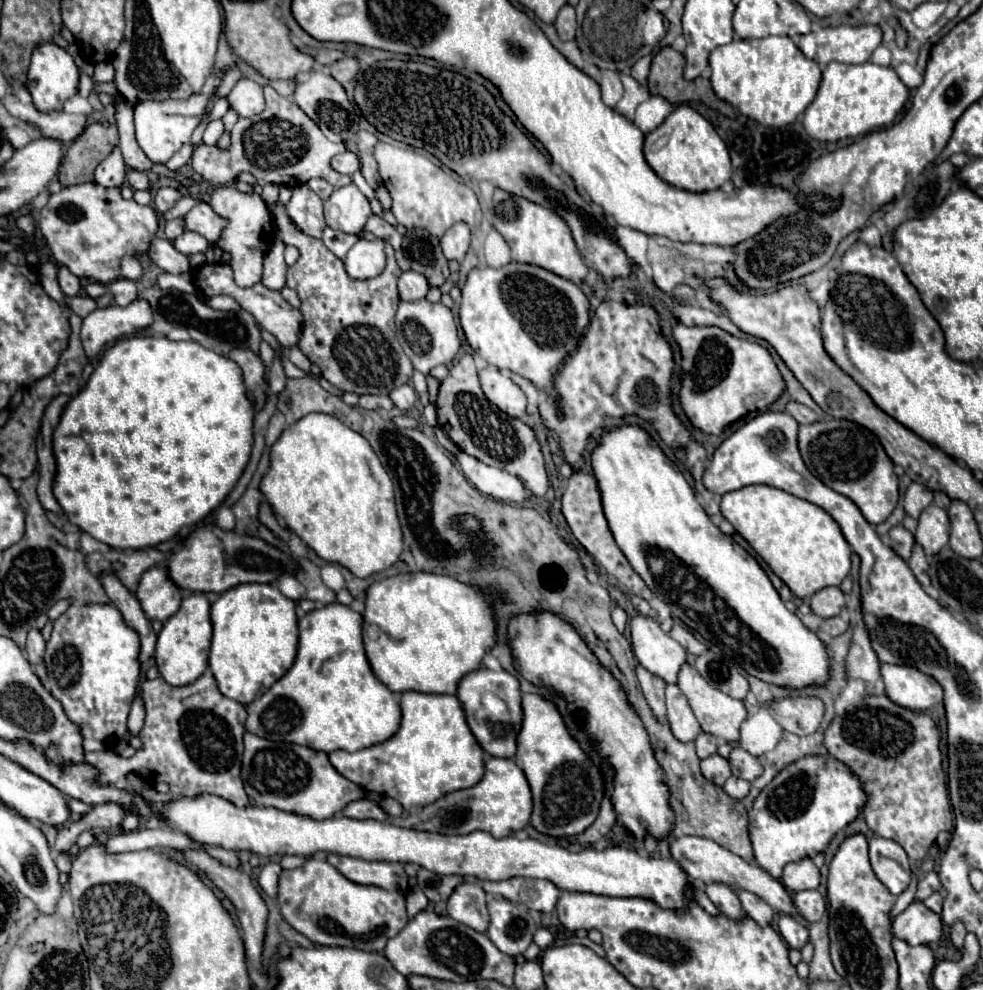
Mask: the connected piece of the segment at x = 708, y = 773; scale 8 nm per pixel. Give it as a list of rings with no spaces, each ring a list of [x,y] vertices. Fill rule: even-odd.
[[[712,754],[712,756],[704,758],[700,762],[700,770],[702,770],[704,778],[710,780],[710,782],[714,782],[716,786],[722,786],[730,778],[730,774],[732,774],[728,760],[722,758],[722,756],[718,756],[718,754]]]

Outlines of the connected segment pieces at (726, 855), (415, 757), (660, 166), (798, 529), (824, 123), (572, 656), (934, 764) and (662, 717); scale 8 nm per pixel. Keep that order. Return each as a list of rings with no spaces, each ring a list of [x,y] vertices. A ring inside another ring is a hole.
[[[682,836],[682,838],[674,838],[668,844],[670,856],[674,862],[680,864],[680,868],[696,882],[724,882],[730,888],[742,888],[748,892],[758,894],[762,900],[766,900],[774,910],[778,910],[780,914],[790,914],[796,916],[796,908],[792,902],[790,892],[784,888],[784,884],[776,878],[772,878],[766,870],[762,870],[756,864],[748,864],[744,862],[740,856],[724,850],[722,846],[716,846],[716,842],[706,840],[706,838],[696,838],[696,836]]]
[[[404,692],[404,694],[400,694],[400,708],[402,708],[402,722],[400,722],[398,732],[390,740],[386,740],[382,744],[374,744],[374,746],[358,750],[358,752],[336,750],[330,754],[332,766],[344,778],[358,784],[366,792],[378,792],[378,794],[396,798],[406,810],[410,806],[428,806],[448,792],[472,788],[474,784],[480,782],[480,778],[484,776],[484,750],[476,742],[474,734],[470,732],[466,714],[456,696]]]
[[[688,104],[676,106],[656,130],[646,134],[644,158],[662,180],[690,192],[716,190],[730,178],[732,172],[724,140],[716,134],[714,126]]]
[[[744,486],[740,490],[728,492],[722,496],[722,514],[736,528],[736,532],[756,550],[756,554],[772,568],[772,572],[798,596],[812,596],[822,588],[840,586],[840,582],[848,576],[852,566],[852,548],[842,536],[838,522],[824,512],[820,506],[796,498],[784,490],[772,486]]]
[[[830,62],[822,72],[816,98],[804,112],[804,130],[810,138],[820,142],[836,142],[842,138],[862,136],[874,128],[890,126],[896,114],[904,108],[906,100],[908,88],[902,84],[902,80],[892,68],[884,68],[872,62]]]
[[[532,612],[512,618],[508,624],[508,636],[520,674],[530,682],[552,686],[568,700],[570,708],[578,708],[586,718],[588,730],[598,742],[600,754],[604,754],[616,768],[612,804],[620,814],[622,824],[636,838],[644,838],[644,834],[652,834],[658,840],[666,838],[674,822],[674,814],[668,804],[668,788],[660,782],[660,766],[656,766],[656,758],[652,758],[648,734],[644,734],[640,718],[628,710],[624,690],[616,686],[612,674],[608,674],[608,670],[592,658],[592,652],[584,646],[584,642],[580,642],[576,630],[572,630],[568,622],[560,622],[556,614]]]
[[[884,694],[868,696],[854,712],[848,712],[842,718],[836,716],[824,734],[824,746],[828,754],[848,764],[850,770],[864,782],[864,790],[868,792],[864,820],[868,822],[868,826],[878,836],[898,842],[906,850],[910,860],[922,860],[928,854],[930,846],[936,842],[936,836],[940,832],[950,832],[954,828],[954,814],[938,744],[940,734],[930,716],[902,708]]]
[[[642,666],[636,668],[638,680],[640,680],[640,688],[644,692],[644,698],[652,710],[652,714],[656,716],[656,720],[660,724],[666,724],[666,706],[664,706],[664,688],[666,684],[660,682],[660,678],[656,678],[654,674],[648,674]]]

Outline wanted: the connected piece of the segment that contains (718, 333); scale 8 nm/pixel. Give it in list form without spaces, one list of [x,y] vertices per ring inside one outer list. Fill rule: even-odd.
[[[678,324],[672,334],[682,352],[684,380],[680,404],[692,424],[702,432],[722,434],[728,424],[740,420],[748,412],[764,412],[784,394],[784,378],[764,346],[736,338],[714,326]]]

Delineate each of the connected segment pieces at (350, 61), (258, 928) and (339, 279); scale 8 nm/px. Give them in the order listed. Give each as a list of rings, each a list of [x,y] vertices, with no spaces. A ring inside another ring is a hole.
[[[344,56],[342,60],[338,60],[338,62],[334,62],[334,64],[330,66],[332,76],[334,76],[338,82],[342,82],[342,84],[354,80],[356,74],[358,74],[358,70],[360,70],[360,62],[358,62],[358,58],[352,58],[352,56]]]
[[[186,850],[184,854],[186,854],[188,862],[192,862],[194,866],[198,866],[200,872],[206,872],[208,878],[232,900],[232,904],[236,906],[240,924],[242,924],[242,936],[244,936],[244,942],[246,942],[246,956],[248,956],[250,964],[252,964],[260,974],[264,974],[264,970],[262,970],[262,946],[264,946],[264,936],[266,936],[268,908],[266,908],[262,896],[258,894],[258,890],[254,888],[252,880],[250,880],[242,870],[234,870],[234,868],[222,866],[218,860],[214,860],[212,856],[208,856],[208,854],[202,852],[202,850],[200,850],[200,852],[198,852],[198,850]]]
[[[276,202],[272,216],[278,238],[300,250],[300,258],[292,268],[288,268],[286,278],[286,286],[298,290],[300,312],[304,314],[304,328],[298,342],[300,350],[310,358],[310,362],[320,366],[322,376],[330,384],[344,392],[354,392],[358,396],[380,394],[380,386],[390,392],[396,386],[406,384],[414,368],[408,364],[408,356],[404,354],[396,334],[392,350],[392,316],[396,314],[396,306],[400,302],[396,282],[402,274],[394,260],[392,246],[386,244],[388,264],[380,276],[352,280],[344,270],[344,262],[334,256],[322,240],[296,228],[284,204]]]

